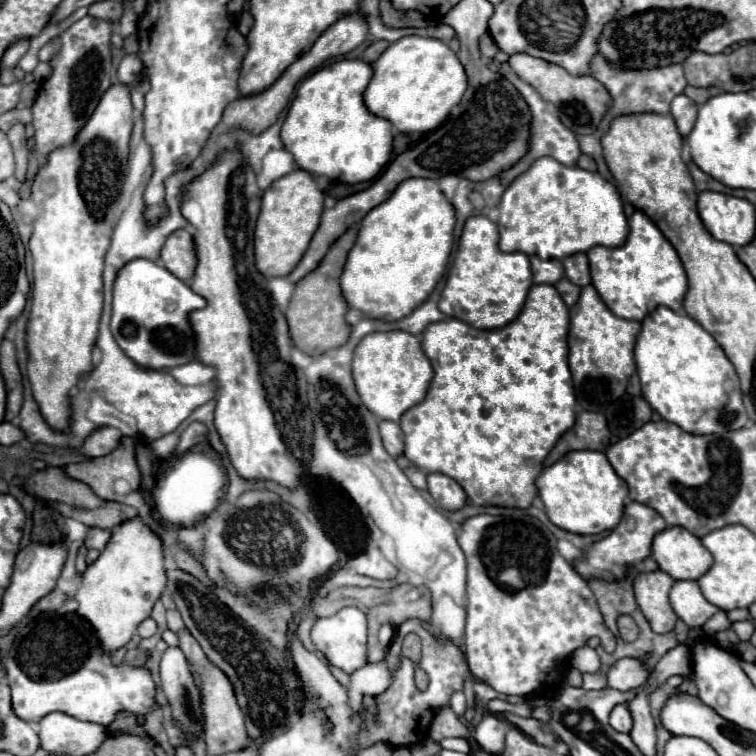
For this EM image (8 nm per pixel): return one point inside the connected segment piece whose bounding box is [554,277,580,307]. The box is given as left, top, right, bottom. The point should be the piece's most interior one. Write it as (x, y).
(569, 291)

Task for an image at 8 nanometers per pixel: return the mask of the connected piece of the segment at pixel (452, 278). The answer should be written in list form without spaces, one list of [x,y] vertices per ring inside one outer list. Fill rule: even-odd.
[[[484,215],[466,219],[458,251],[448,271],[446,287],[438,303],[440,311],[448,317],[470,323],[478,329],[498,329],[518,317],[526,293],[532,287],[532,271],[528,255],[502,253],[498,249],[498,227]]]

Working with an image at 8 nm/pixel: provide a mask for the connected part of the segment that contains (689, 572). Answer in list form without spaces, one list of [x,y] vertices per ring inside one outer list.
[[[668,527],[654,537],[652,559],[672,579],[698,579],[712,565],[710,551],[682,527]]]

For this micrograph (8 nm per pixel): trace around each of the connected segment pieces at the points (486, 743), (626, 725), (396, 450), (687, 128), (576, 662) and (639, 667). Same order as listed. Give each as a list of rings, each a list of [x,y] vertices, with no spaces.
[[[486,717],[480,721],[480,725],[474,731],[476,743],[490,755],[500,755],[504,749],[504,737],[506,729],[500,719],[496,717]]]
[[[616,705],[610,713],[610,725],[620,733],[630,733],[632,729],[632,717],[626,705]]]
[[[380,421],[380,435],[384,441],[384,449],[394,459],[398,459],[404,453],[404,437],[402,437],[400,425],[394,421]]]
[[[684,93],[674,97],[674,101],[672,101],[672,117],[674,117],[676,125],[678,125],[680,135],[686,137],[692,131],[692,127],[696,123],[696,111],[698,111],[698,105],[690,97],[686,97]]]
[[[588,645],[578,647],[572,657],[570,657],[570,665],[576,667],[582,673],[598,673],[600,671],[600,659],[596,655],[596,651]]]
[[[620,659],[606,673],[606,687],[616,691],[632,691],[648,679],[640,659]]]

